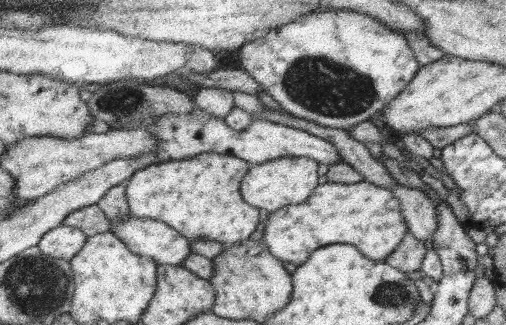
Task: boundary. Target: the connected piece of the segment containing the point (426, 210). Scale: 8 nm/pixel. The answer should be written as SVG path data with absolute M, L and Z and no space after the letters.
M395 185L389 189L393 197L399 199L401 215L406 220L409 232L422 241L432 239L438 227L435 202L419 189L403 185Z

